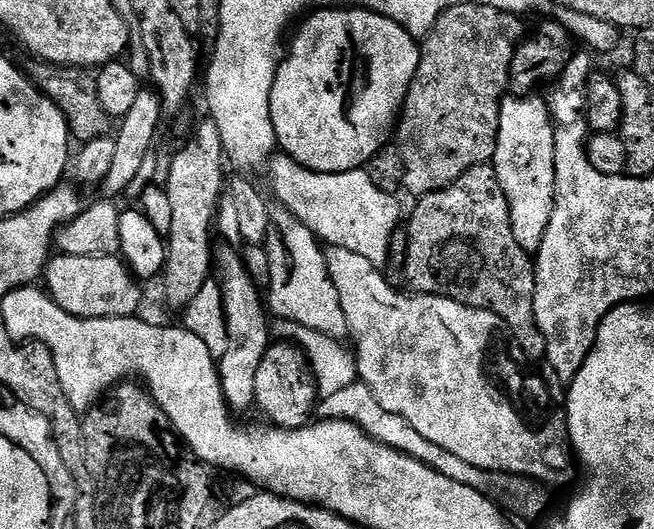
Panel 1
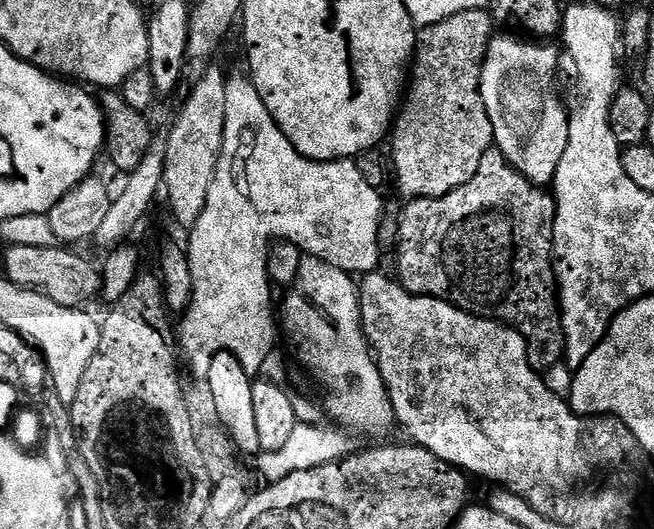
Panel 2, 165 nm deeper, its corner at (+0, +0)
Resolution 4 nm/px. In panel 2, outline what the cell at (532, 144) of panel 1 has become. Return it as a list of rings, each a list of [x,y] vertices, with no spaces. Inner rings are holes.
[[[493,35],[492,41],[488,43],[488,57],[484,60],[484,69],[480,75],[480,93],[492,123],[495,147],[500,149],[510,166],[514,166],[514,170],[522,173],[530,183],[548,186],[555,181],[558,162],[562,162],[562,154],[566,154],[566,142],[570,142],[569,109],[556,93],[556,71],[560,68],[562,52],[559,47],[556,49],[552,42],[523,39]]]

